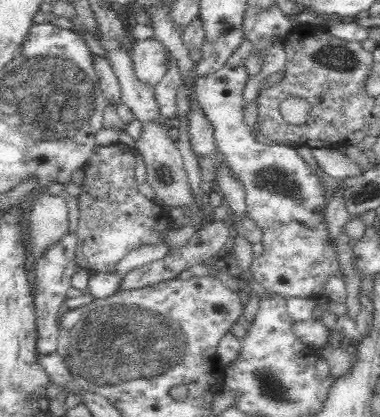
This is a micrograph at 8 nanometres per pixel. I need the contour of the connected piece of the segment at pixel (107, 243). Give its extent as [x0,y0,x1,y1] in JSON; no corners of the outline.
[74,141,171,273]

